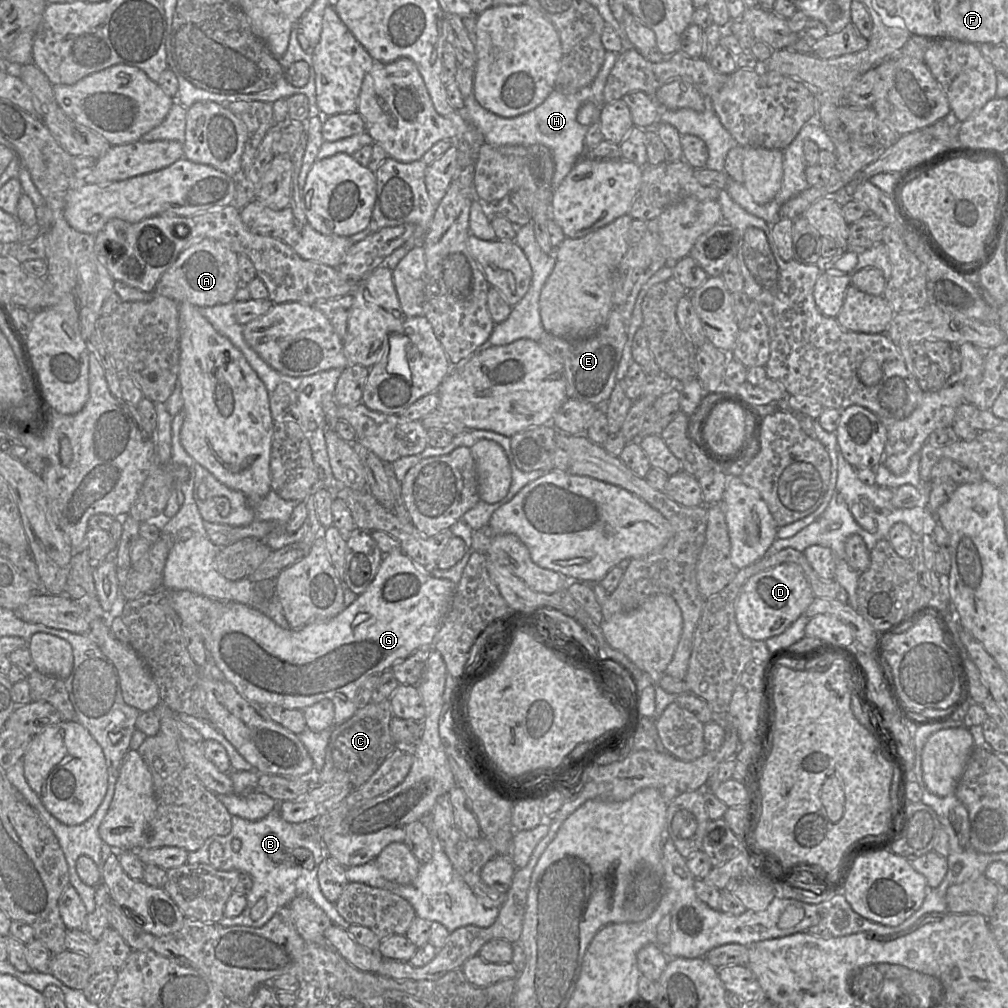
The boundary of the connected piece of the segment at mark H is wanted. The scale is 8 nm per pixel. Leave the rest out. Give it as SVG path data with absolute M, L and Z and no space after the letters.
M606 25L604 27L601 35L601 41L605 50L607 51L607 54L598 75L590 85L581 88L580 90L572 94L564 94L558 92L557 90L554 90L549 94L549 96L545 99L545 101L538 107L527 113L524 113L522 115L513 118L504 118L490 112L489 110L482 107L474 98L474 96L471 94L468 97L465 97L464 110L466 112L467 118L483 134L486 144L492 146L542 144L551 149L551 151L553 152L558 161L562 161L562 163L566 165L572 165L571 168L569 169L571 170L577 162L579 162L582 158L584 158L587 152L587 148L584 144L584 139L588 131L588 128L591 126L591 125L589 126L581 125L577 121L578 110L586 102L593 103L599 109L606 103L603 99L603 89L607 80L607 76L616 60L615 53L613 52L620 52L621 50L623 50L622 40L619 34L609 25Z

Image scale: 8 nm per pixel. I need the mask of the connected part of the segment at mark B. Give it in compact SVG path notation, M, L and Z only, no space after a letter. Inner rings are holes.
M276 811L265 818L251 821L232 816L232 829L226 836L209 838L196 851L190 852L187 864L210 863L219 870L236 870L249 874L253 880L252 889L246 894L247 906L237 917L223 917L218 921L223 926L264 926L281 907L287 906L294 898L305 896L319 906L330 918L332 924L347 928L354 925L346 922L337 911L335 904L322 894L317 878L318 864L329 856L323 838L316 839L317 825L311 820L299 823L285 821ZM306 848L314 857L300 865L293 856L293 850Z

